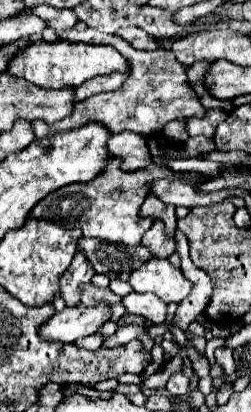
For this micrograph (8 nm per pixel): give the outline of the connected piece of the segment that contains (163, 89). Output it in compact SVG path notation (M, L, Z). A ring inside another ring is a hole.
M87 28L83 32L69 30L65 34L59 34L59 40L89 42L89 44L111 44L121 54L125 54L125 58L129 58L133 62L133 70L131 70L131 76L123 82L123 86L119 90L105 92L105 94L95 94L95 96L91 96L91 98L87 98L83 102L77 102L75 110L69 116L65 116L63 120L55 122L55 124L33 120L31 126L33 126L35 140L49 138L55 132L81 128L81 126L85 126L89 122L103 124L111 134L131 130L131 132L137 132L141 136L153 136L153 134L159 134L163 130L163 126L167 122L171 122L171 120L191 118L191 116L201 118L201 114L205 114L205 108L201 106L195 90L187 82L187 74L185 74L183 64L177 62L177 58L173 56L171 50L165 50L165 48L151 50L151 52L135 50L123 38L119 38L115 34L103 34L103 32L93 30L93 28Z

